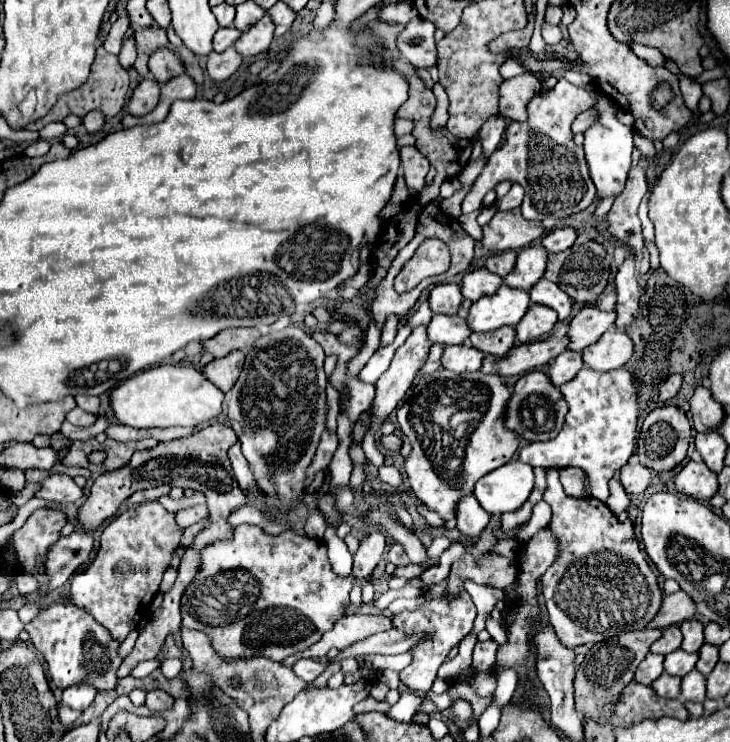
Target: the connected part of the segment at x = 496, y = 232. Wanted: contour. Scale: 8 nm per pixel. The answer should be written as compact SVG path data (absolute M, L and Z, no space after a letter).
M520 209L500 213L500 219L492 219L482 229L482 246L488 251L498 253L522 249L544 233L540 221L526 221Z

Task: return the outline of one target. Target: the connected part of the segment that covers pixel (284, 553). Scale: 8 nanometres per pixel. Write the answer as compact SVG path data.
M240 525L234 529L234 537L226 541L216 541L206 545L200 551L202 563L182 595L182 627L202 631L210 637L210 645L216 655L224 661L234 659L252 659L268 657L272 661L282 661L288 655L294 655L334 627L350 603L350 589L354 577L336 575L326 555L324 541L304 537L296 531L286 531L282 535L266 535L254 525Z

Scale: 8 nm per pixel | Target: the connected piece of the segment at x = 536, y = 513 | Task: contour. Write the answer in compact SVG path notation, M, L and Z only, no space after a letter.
M546 501L536 503L534 509L532 509L530 521L518 531L518 539L520 539L522 543L528 543L540 529L548 527L548 523L550 523L550 513L552 513L552 511L550 511L550 505L548 505Z

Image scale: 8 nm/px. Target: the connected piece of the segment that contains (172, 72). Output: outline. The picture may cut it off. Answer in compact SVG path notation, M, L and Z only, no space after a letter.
M160 47L158 51L152 53L148 67L150 67L150 73L154 75L154 79L158 83L166 83L172 77L184 73L184 65L180 61L180 55L176 51L166 49L166 47Z

